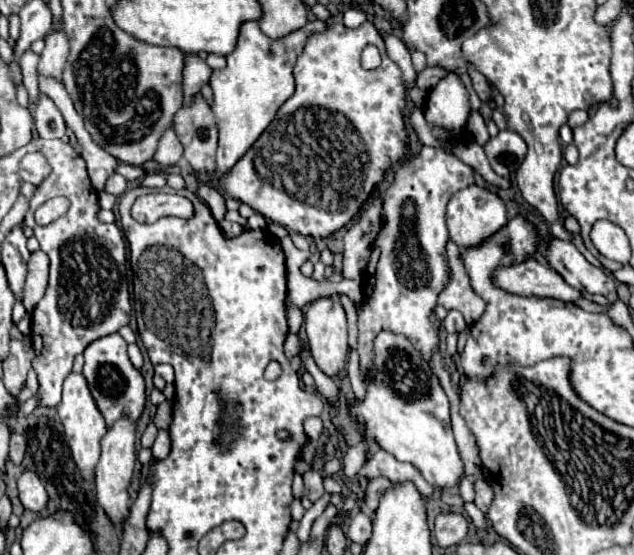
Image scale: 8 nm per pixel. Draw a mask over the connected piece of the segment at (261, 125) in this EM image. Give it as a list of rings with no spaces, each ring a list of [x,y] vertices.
[[[315,20],[307,22],[297,32],[281,40],[269,40],[257,22],[245,22],[239,32],[237,48],[227,56],[227,68],[215,70],[211,76],[213,88],[213,114],[219,128],[219,148],[217,148],[217,168],[219,174],[229,174],[231,168],[245,156],[245,152],[255,144],[263,130],[275,118],[279,106],[295,92],[293,66],[299,52],[305,46],[305,40],[327,28],[325,22]]]

